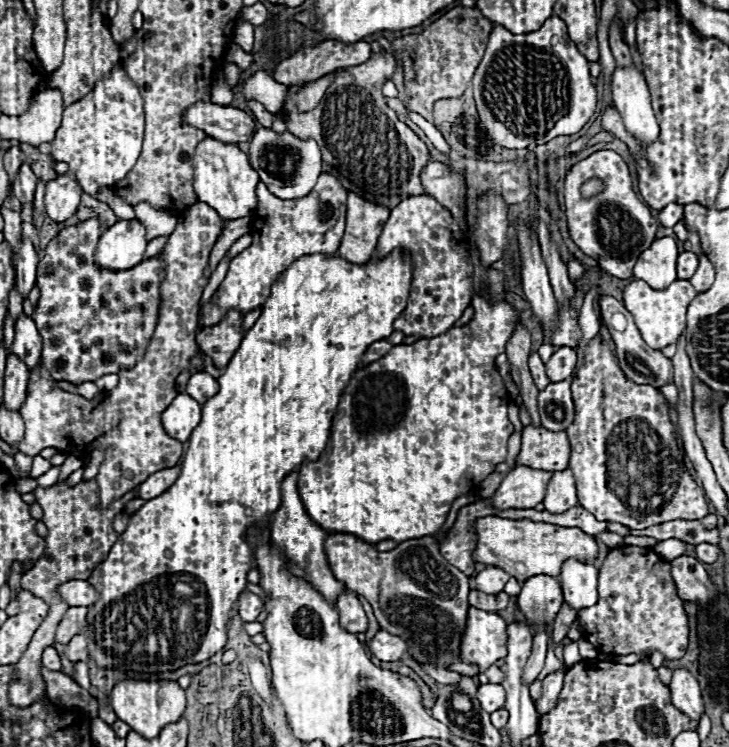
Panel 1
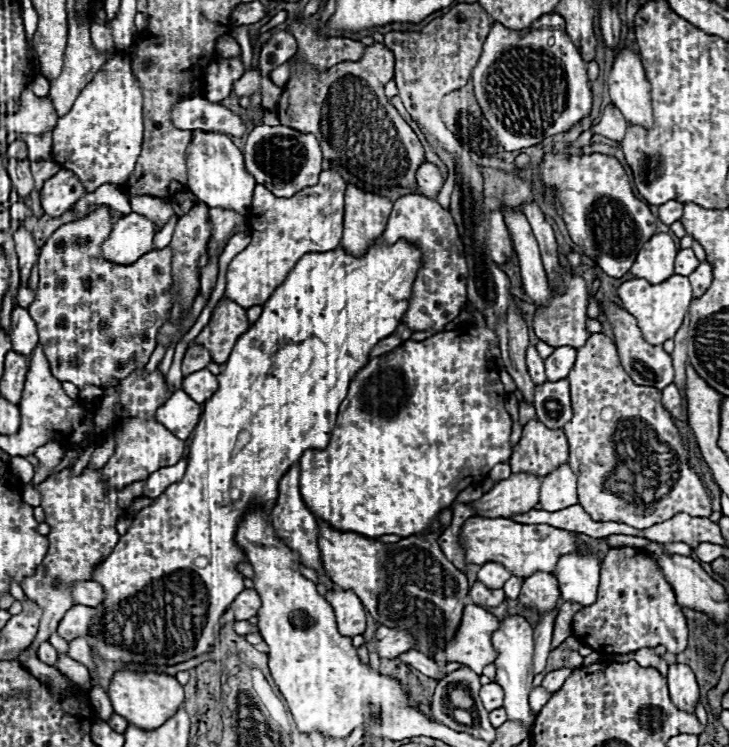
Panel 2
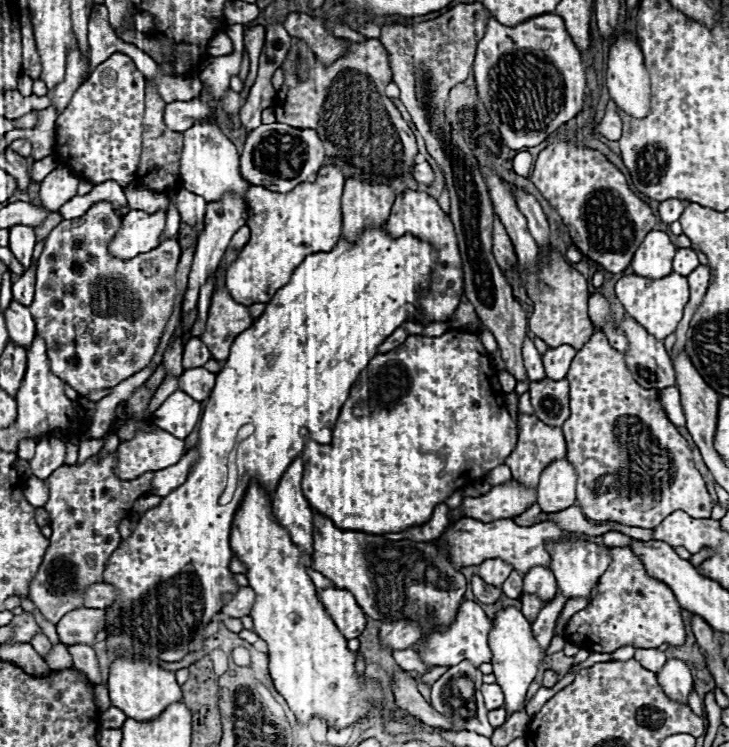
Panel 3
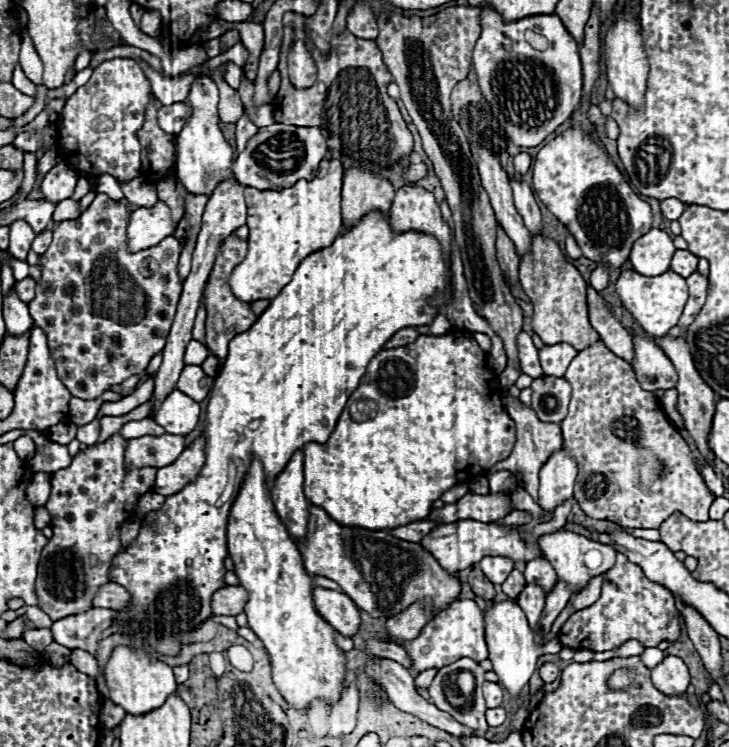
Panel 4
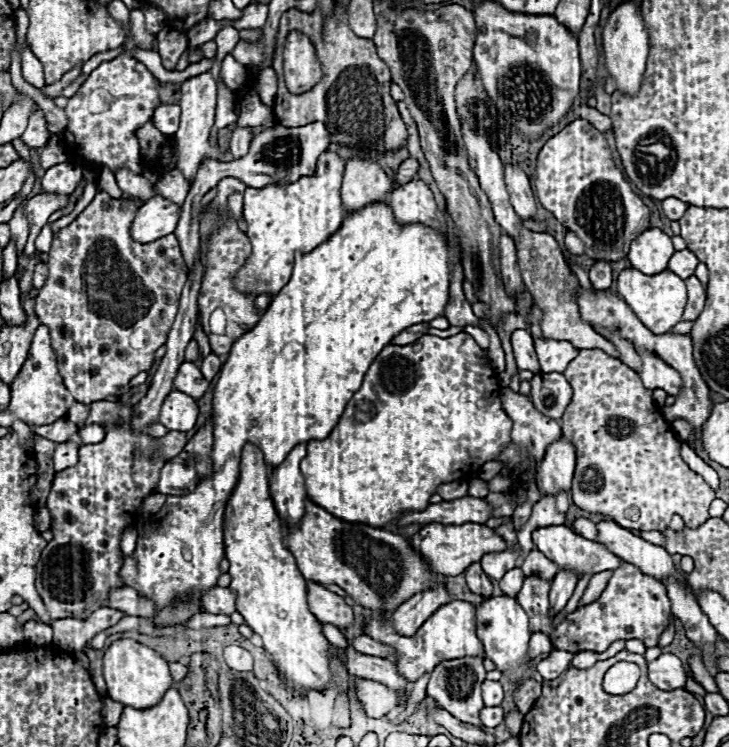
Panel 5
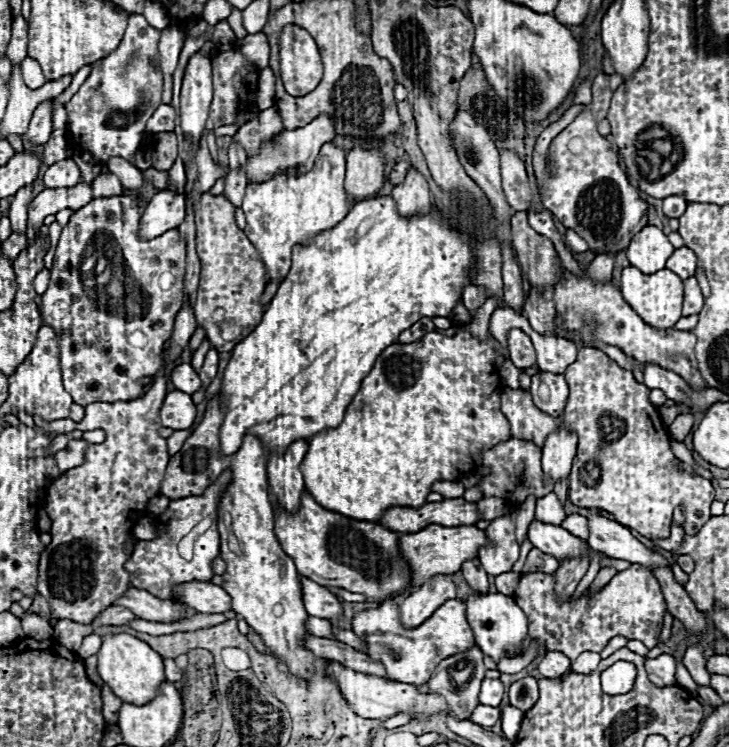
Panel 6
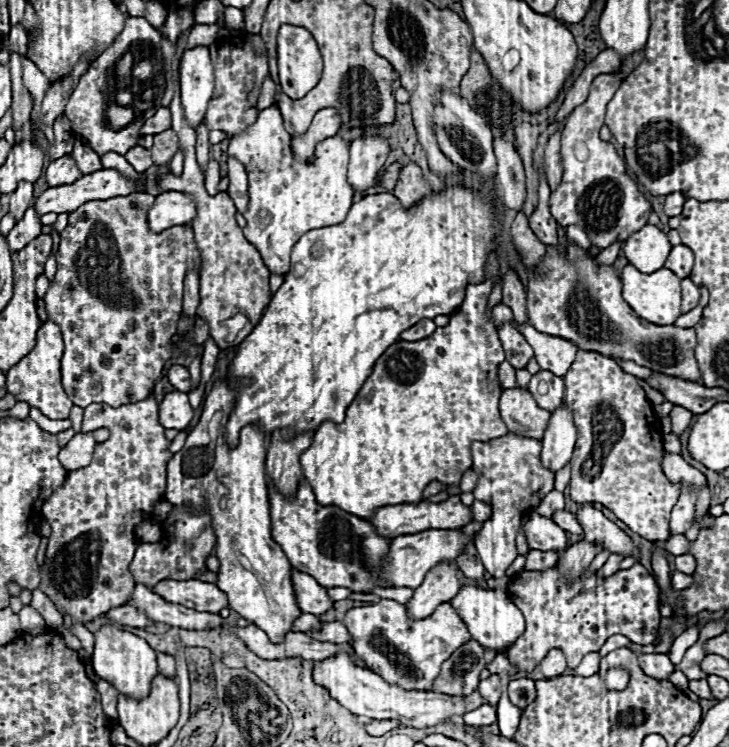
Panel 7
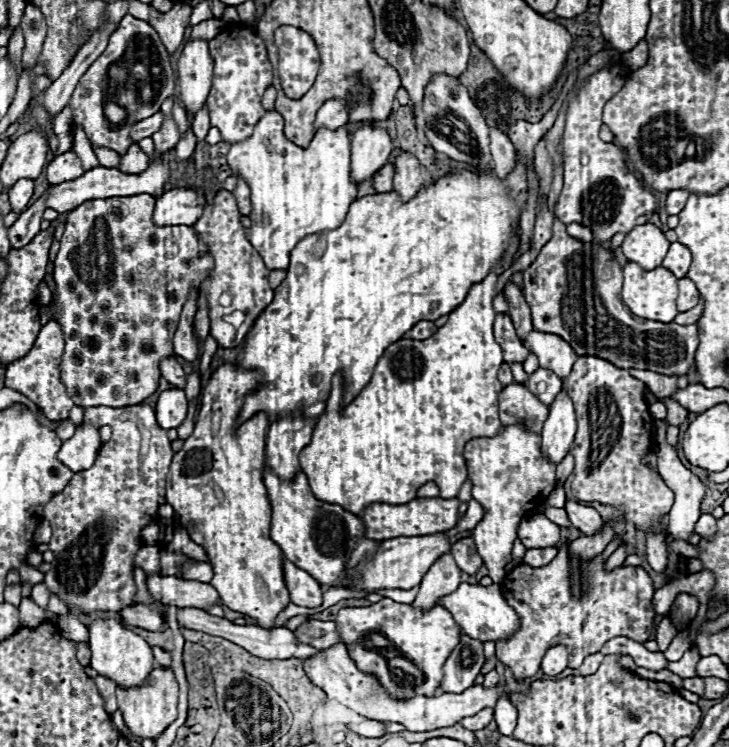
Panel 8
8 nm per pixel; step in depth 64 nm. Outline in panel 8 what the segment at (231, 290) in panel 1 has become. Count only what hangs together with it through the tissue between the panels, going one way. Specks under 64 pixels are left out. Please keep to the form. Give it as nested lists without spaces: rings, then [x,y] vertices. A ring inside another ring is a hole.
[[[266,110],[260,122],[254,126],[250,138],[230,144],[228,164],[244,176],[244,180],[252,190],[252,212],[248,214],[248,218],[252,220],[254,226],[246,228],[246,238],[260,252],[264,264],[270,270],[286,270],[290,262],[290,250],[304,236],[312,232],[338,228],[344,222],[350,204],[356,200],[356,184],[350,180],[350,136],[344,128],[338,128],[334,132],[330,130],[316,132],[310,146],[304,150],[296,148],[294,144],[276,142],[274,110]]]

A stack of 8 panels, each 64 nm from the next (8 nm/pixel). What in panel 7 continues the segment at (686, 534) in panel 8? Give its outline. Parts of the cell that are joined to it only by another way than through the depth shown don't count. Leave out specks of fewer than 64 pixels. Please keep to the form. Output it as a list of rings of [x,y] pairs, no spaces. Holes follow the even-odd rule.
[[[666,454],[664,456],[664,462],[662,462],[662,470],[666,472],[666,476],[674,482],[682,480],[684,484],[694,484],[694,486],[702,486],[706,482],[706,476],[692,468],[682,456],[678,454]],[[682,492],[674,510],[672,510],[672,518],[670,518],[670,530],[672,534],[684,534],[694,518],[694,502],[696,502],[696,494],[692,492]]]

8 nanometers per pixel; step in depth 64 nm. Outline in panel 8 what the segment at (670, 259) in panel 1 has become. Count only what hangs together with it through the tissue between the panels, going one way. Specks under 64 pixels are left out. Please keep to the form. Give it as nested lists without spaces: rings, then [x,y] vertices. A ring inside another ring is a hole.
[[[642,224],[626,234],[622,252],[630,262],[636,262],[642,270],[654,270],[662,264],[670,242],[664,232],[654,224]]]

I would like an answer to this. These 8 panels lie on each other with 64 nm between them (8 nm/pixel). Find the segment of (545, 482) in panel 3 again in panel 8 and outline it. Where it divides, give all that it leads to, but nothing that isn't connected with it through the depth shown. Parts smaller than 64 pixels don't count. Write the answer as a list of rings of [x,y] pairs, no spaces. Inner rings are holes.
[[[566,390],[558,394],[554,404],[550,406],[548,420],[542,430],[542,454],[548,462],[560,464],[564,456],[570,452],[576,434],[576,416]]]

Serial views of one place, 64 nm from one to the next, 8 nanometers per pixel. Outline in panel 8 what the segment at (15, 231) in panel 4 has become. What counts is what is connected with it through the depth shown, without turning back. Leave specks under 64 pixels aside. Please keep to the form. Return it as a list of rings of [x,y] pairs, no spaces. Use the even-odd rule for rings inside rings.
[[[18,180],[12,188],[10,188],[10,204],[12,204],[12,212],[20,214],[26,210],[30,198],[32,198],[32,192],[34,192],[34,180]]]

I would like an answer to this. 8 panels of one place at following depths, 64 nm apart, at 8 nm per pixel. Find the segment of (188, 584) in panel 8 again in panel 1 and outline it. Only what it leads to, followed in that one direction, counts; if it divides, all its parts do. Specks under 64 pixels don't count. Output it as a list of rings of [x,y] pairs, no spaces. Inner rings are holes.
[[[256,594],[240,596],[240,602],[238,602],[238,614],[242,616],[244,622],[256,622],[258,614],[262,612],[262,608],[264,608],[264,602],[260,600],[260,596],[256,596]]]

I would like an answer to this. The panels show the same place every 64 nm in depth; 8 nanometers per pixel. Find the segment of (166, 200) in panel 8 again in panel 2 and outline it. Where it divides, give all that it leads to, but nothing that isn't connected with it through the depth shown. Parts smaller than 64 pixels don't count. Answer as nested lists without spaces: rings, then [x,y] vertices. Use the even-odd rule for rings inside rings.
[[[132,212],[114,224],[114,230],[102,244],[102,258],[122,266],[134,264],[140,256],[150,252],[154,234],[156,226],[148,218]]]

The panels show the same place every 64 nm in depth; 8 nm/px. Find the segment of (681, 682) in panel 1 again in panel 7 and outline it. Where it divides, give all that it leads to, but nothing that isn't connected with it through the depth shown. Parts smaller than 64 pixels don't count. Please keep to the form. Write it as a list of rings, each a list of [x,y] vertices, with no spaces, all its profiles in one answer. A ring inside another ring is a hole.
[[[638,654],[638,662],[642,670],[658,682],[668,680],[674,672],[674,664],[670,662],[668,654]]]

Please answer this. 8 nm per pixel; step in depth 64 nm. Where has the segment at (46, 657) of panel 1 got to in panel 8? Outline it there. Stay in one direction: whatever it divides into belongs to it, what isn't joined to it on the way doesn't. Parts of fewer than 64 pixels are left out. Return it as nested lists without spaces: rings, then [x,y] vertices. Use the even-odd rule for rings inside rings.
[[[24,598],[20,604],[20,622],[26,628],[38,628],[44,622],[44,610],[36,606],[30,598]]]

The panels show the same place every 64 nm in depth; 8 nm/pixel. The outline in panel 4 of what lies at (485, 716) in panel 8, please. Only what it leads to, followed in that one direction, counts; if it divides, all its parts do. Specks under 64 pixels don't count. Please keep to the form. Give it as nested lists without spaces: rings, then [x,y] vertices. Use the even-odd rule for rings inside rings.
[[[490,708],[486,712],[486,720],[490,726],[500,726],[506,720],[506,710],[504,708]]]

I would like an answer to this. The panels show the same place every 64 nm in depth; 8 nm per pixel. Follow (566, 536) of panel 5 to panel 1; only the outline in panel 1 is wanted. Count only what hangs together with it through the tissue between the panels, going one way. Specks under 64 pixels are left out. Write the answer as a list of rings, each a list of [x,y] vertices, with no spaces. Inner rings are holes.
[[[566,560],[562,564],[562,574],[558,576],[562,590],[564,590],[564,600],[570,604],[574,610],[590,608],[598,600],[598,570],[592,564],[582,564],[576,560]]]

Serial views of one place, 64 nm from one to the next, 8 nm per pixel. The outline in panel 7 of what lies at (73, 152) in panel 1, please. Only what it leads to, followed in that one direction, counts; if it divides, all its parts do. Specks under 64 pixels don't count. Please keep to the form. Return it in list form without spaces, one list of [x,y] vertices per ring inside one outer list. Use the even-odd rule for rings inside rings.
[[[130,16],[126,20],[122,34],[114,40],[114,44],[106,52],[102,52],[98,56],[98,60],[94,60],[90,64],[86,74],[80,78],[80,84],[72,92],[64,114],[70,120],[72,130],[76,134],[80,134],[82,138],[86,138],[86,142],[90,144],[90,148],[98,156],[104,156],[106,152],[118,152],[118,154],[124,156],[130,148],[134,148],[138,144],[142,124],[150,116],[154,116],[154,112],[162,106],[160,100],[162,100],[162,94],[164,94],[166,80],[164,80],[164,68],[160,70],[160,56],[162,56],[160,40],[162,40],[162,34],[154,26],[150,26],[146,18]],[[124,56],[132,58],[132,66],[128,70],[130,80],[118,80],[120,78],[118,76],[120,74],[118,62]],[[110,104],[132,108],[134,110],[134,122],[130,122],[122,130],[112,130],[108,126],[108,116],[106,116],[106,110],[108,110]]]

